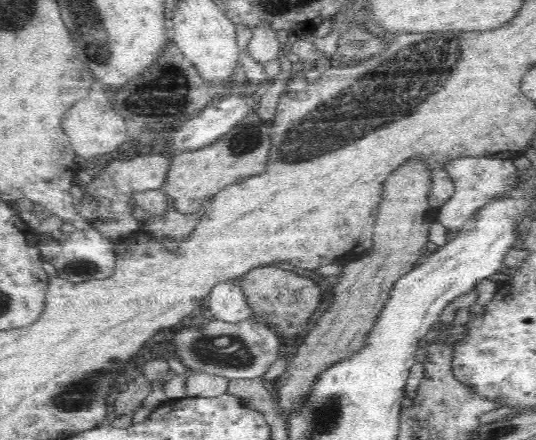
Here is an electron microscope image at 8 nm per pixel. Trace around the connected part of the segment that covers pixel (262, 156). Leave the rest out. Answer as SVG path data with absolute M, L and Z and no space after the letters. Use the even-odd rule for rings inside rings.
M252 111L209 147L169 155L170 171L162 190L172 200L176 211L194 213L216 193L236 184L239 179L264 173L272 147L271 139L272 123L260 120L257 113Z

